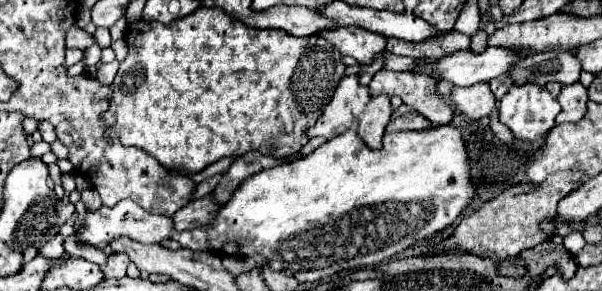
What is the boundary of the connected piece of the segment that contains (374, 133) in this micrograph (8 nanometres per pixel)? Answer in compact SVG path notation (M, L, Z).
M348 75L348 77L342 77L340 85L336 87L334 91L334 97L332 101L326 105L322 117L316 121L314 127L308 129L308 137L336 137L344 131L348 131L354 121L356 121L356 127L358 127L358 133L360 137L372 147L372 149L380 149L382 147L382 133L390 121L390 115L392 115L392 107L390 107L390 97L388 95L376 95L376 97L370 97L368 93L368 87L360 85L358 81L360 77L358 75Z

